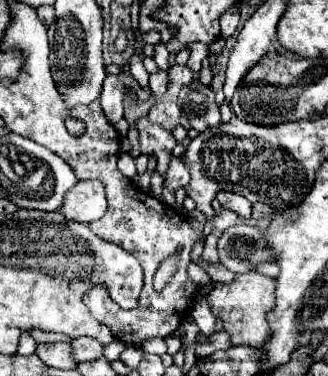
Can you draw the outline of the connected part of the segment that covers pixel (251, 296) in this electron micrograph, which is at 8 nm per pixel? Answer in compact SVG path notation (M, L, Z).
M246 272L238 274L232 284L216 284L210 294L210 306L212 314L216 318L224 320L224 330L230 334L232 344L250 344L250 346L262 346L272 336L272 330L268 326L268 310L276 306L276 280L262 276L258 272Z

